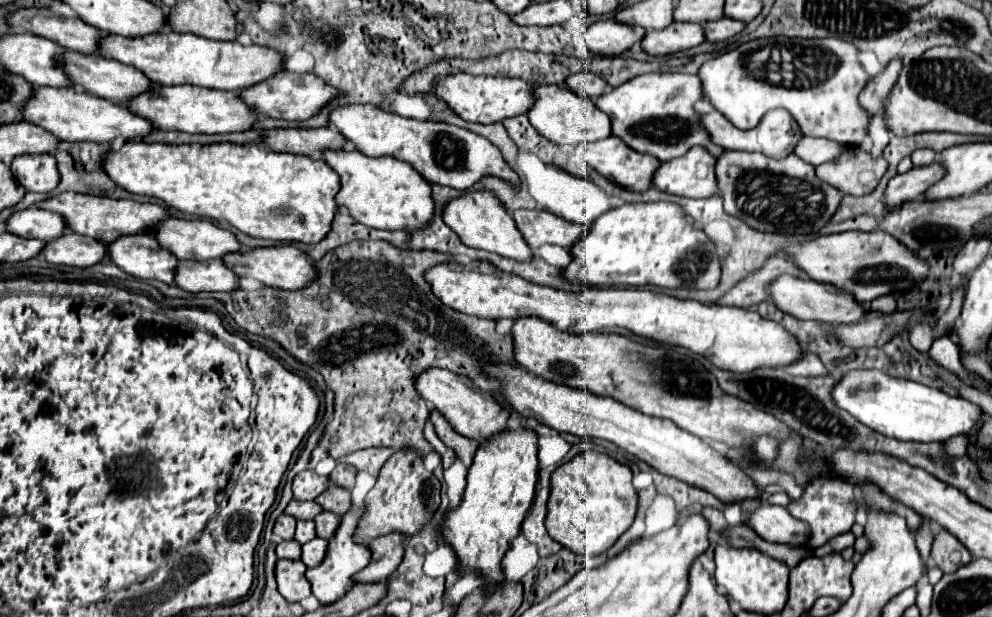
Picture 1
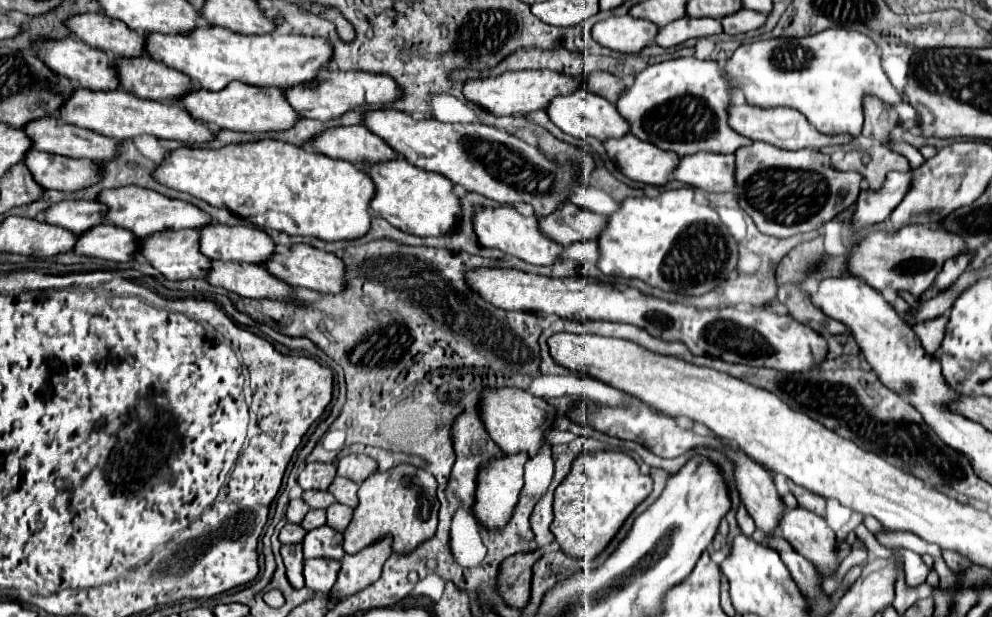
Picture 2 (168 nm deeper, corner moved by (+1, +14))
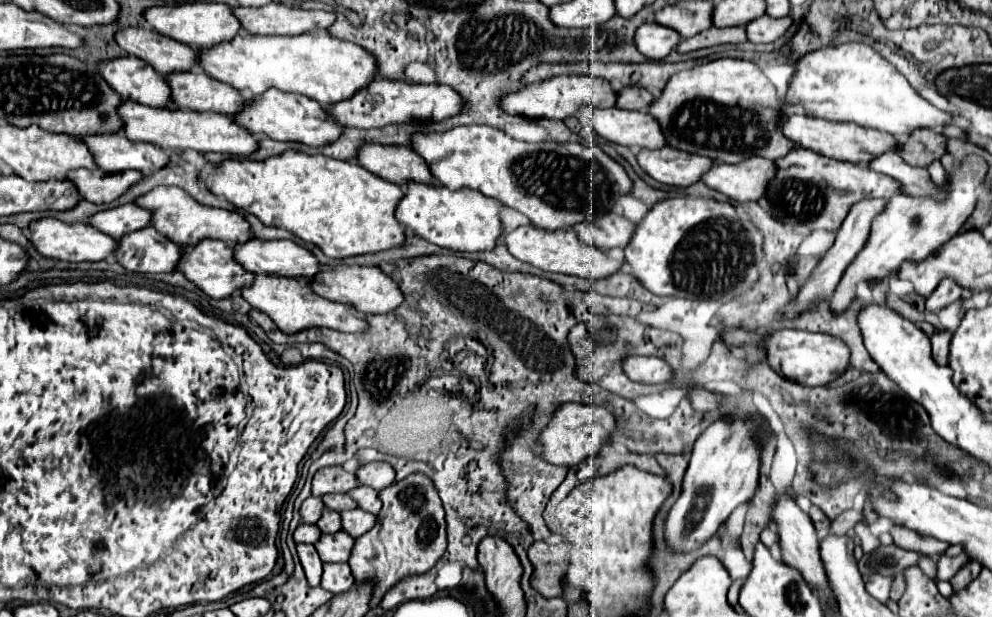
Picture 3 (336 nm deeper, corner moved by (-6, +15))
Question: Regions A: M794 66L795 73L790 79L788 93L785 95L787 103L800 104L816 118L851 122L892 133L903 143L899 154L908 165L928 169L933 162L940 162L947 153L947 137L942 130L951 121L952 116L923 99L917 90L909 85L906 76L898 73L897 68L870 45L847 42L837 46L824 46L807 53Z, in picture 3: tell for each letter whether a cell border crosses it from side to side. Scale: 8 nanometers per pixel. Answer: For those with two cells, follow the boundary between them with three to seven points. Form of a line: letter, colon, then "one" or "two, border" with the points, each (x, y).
A: two, border (941, 131), (935, 131), (930, 128), (917, 128), (903, 143)

